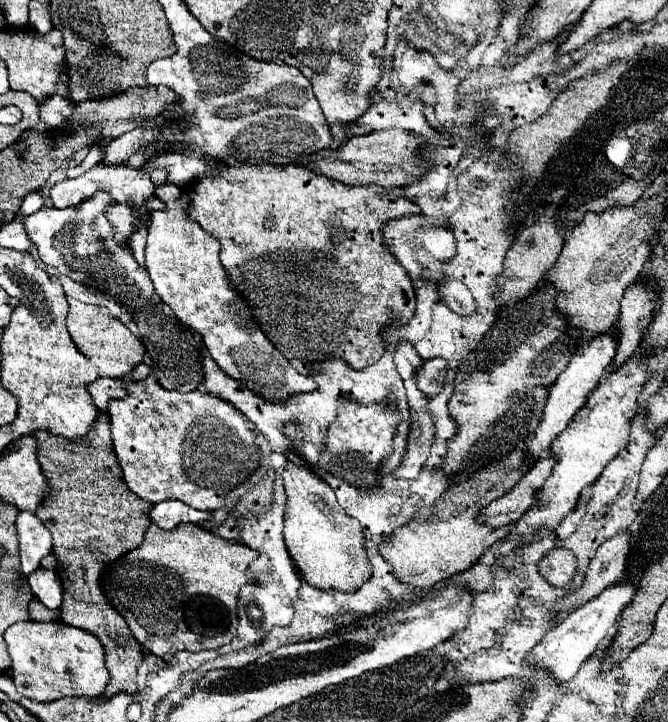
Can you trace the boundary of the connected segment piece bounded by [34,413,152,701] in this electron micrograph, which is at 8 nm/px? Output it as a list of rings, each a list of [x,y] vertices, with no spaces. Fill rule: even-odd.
[[[102,413],[100,419],[96,419],[96,427],[92,429],[92,435],[88,435],[88,439],[80,439],[80,443],[64,443],[64,439],[56,439],[56,435],[52,435],[48,431],[36,431],[34,435],[38,439],[38,461],[40,461],[40,467],[48,479],[48,483],[50,483],[48,499],[44,499],[44,503],[38,507],[36,517],[52,533],[52,553],[57,559],[54,570],[64,587],[64,603],[60,607],[62,621],[72,627],[78,627],[82,631],[96,635],[100,639],[100,643],[104,645],[106,669],[110,673],[110,681],[108,681],[104,695],[100,695],[98,699],[102,699],[102,701],[110,699],[120,691],[136,693],[138,691],[136,669],[144,661],[144,651],[142,651],[142,645],[132,635],[132,631],[128,629],[128,623],[124,621],[124,617],[114,609],[114,605],[104,595],[104,589],[100,585],[100,577],[102,577],[106,563],[112,563],[118,557],[122,557],[142,545],[144,533],[150,525],[148,523],[148,507],[152,507],[152,505],[144,503],[138,495],[132,495],[132,491],[128,491],[128,487],[120,475],[120,465],[116,463],[116,453],[112,451],[110,421],[108,421],[106,413]]]

